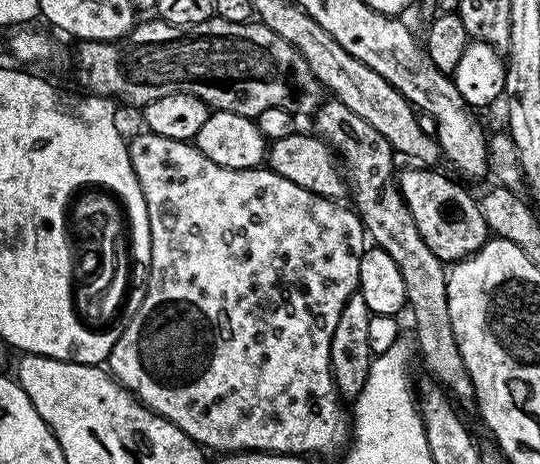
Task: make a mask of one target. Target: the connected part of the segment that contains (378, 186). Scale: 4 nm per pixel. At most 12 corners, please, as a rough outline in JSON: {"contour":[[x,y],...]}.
{"contour":[[325,102],[315,130],[346,168],[367,238],[402,273],[427,372],[460,415],[476,390],[430,253],[378,129]]}

